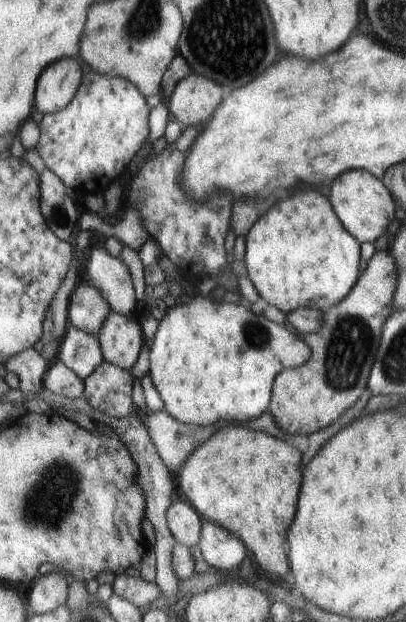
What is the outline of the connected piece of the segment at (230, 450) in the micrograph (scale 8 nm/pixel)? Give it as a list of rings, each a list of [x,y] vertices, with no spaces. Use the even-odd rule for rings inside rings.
[[[226,423],[187,460],[176,481],[205,519],[237,534],[246,543],[250,558],[254,562],[257,561],[263,569],[275,573],[275,577],[293,585],[294,572],[283,547],[288,537],[287,531],[295,519],[299,487],[302,487],[299,467],[301,467],[301,453],[295,447],[287,445],[281,439],[275,439],[269,433],[263,433],[261,430],[253,431],[253,428],[247,429],[242,423],[237,425]]]

